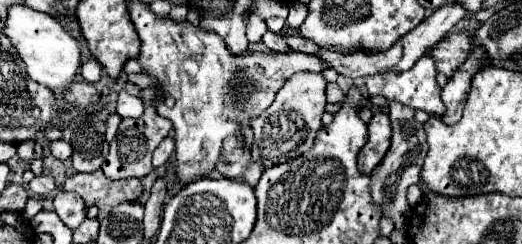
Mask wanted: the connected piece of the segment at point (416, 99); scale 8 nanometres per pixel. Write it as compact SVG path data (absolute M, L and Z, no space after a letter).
M428 53L408 71L400 71L400 73L390 71L390 73L378 73L378 75L372 75L372 77L366 77L366 89L368 89L370 95L382 95L388 101L398 101L398 103L410 105L414 109L422 109L430 115L444 115L444 111L446 111L446 107L440 99L442 89L436 83L434 59Z

